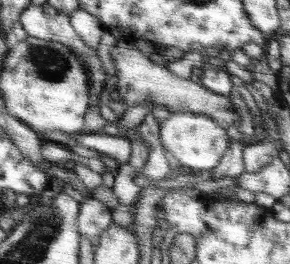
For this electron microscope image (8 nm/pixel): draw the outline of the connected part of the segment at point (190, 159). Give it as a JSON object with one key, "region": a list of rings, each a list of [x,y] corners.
{"region":[[[191,111],[170,114],[169,118],[160,123],[159,135],[163,148],[171,152],[182,166],[193,169],[195,173],[217,166],[229,148],[226,127],[219,126],[206,114]]]}

